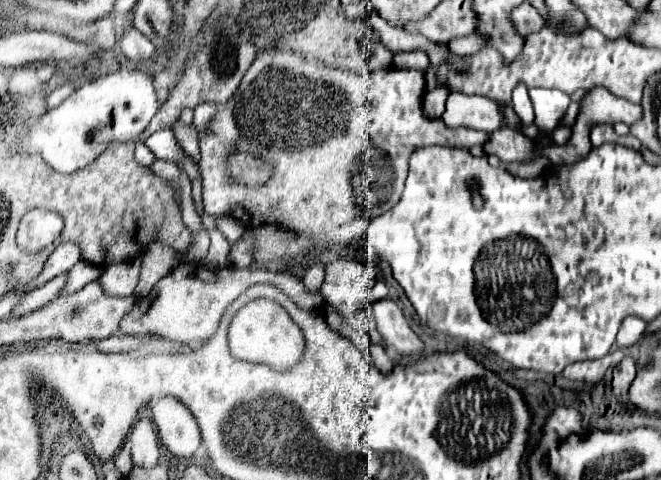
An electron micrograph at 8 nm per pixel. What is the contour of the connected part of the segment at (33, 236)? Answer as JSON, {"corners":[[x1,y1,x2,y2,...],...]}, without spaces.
{"corners":[[40,208,30,210,24,214,18,228,18,236,16,236,18,248,30,254,40,252,60,236,62,226,64,222,60,214,54,214,50,210,40,210]]}

